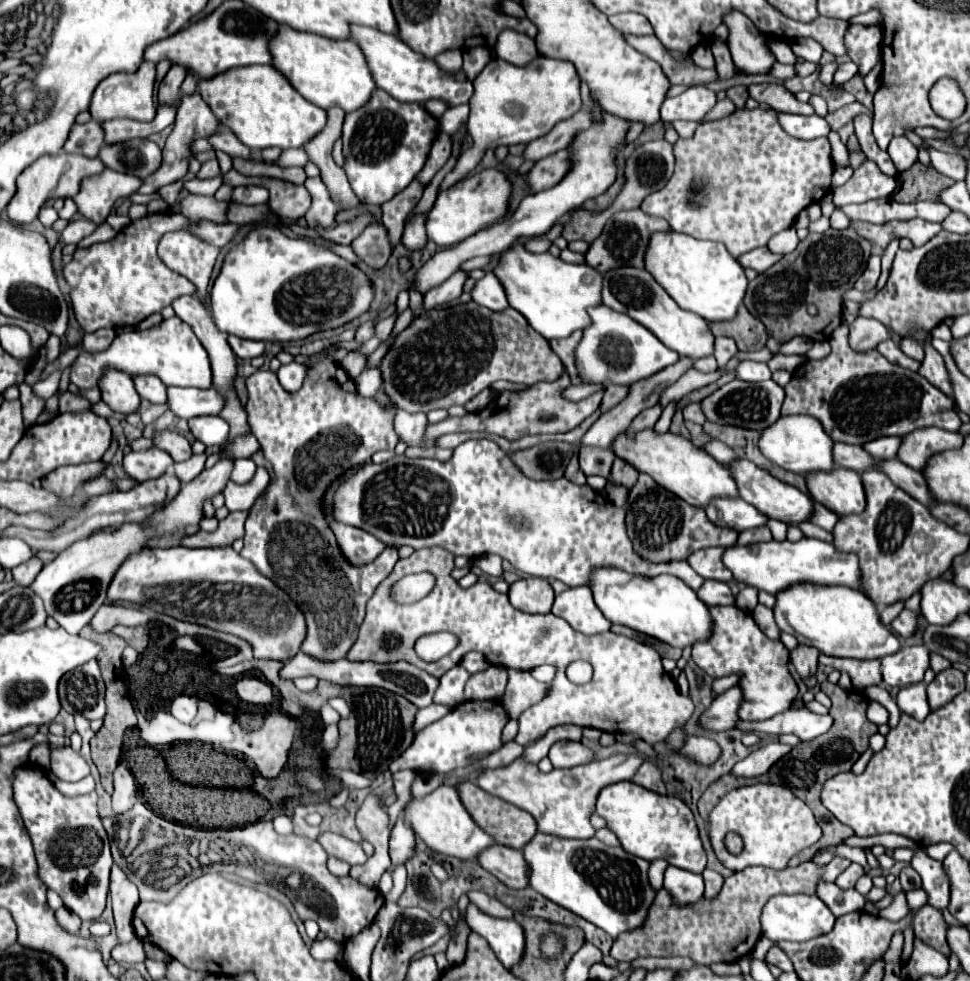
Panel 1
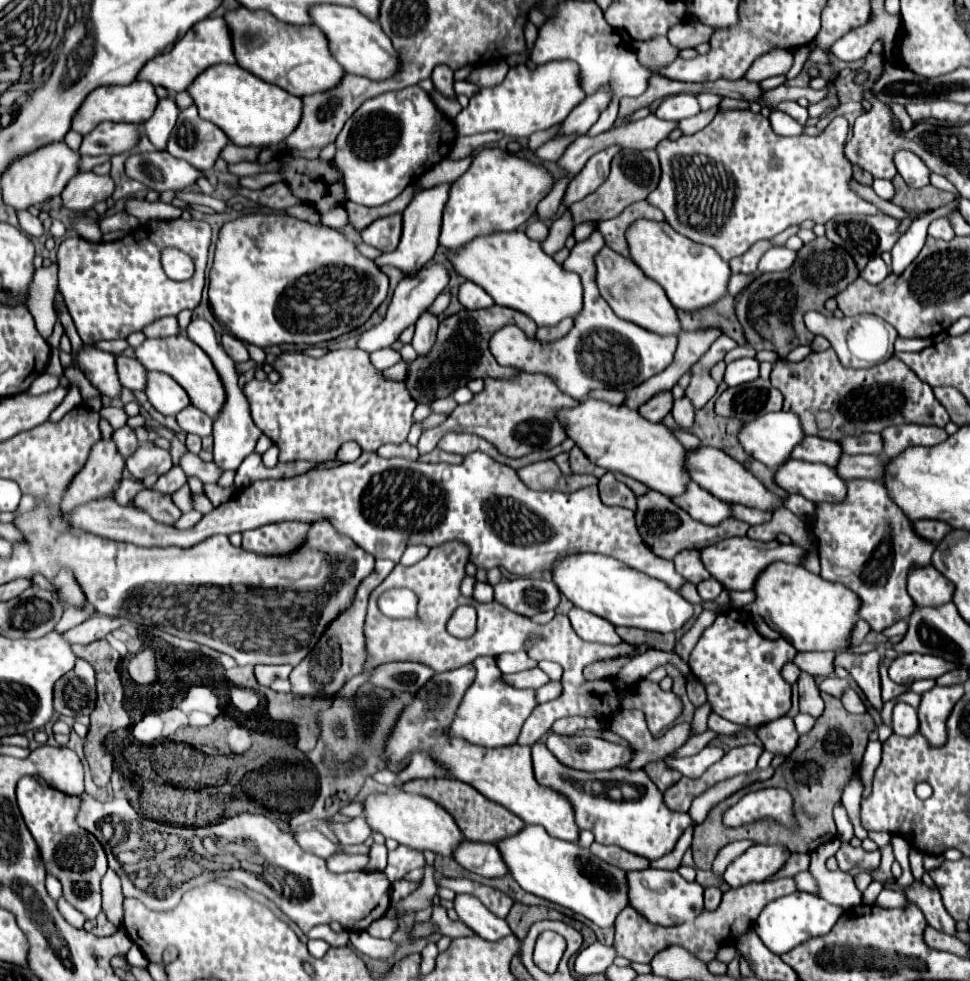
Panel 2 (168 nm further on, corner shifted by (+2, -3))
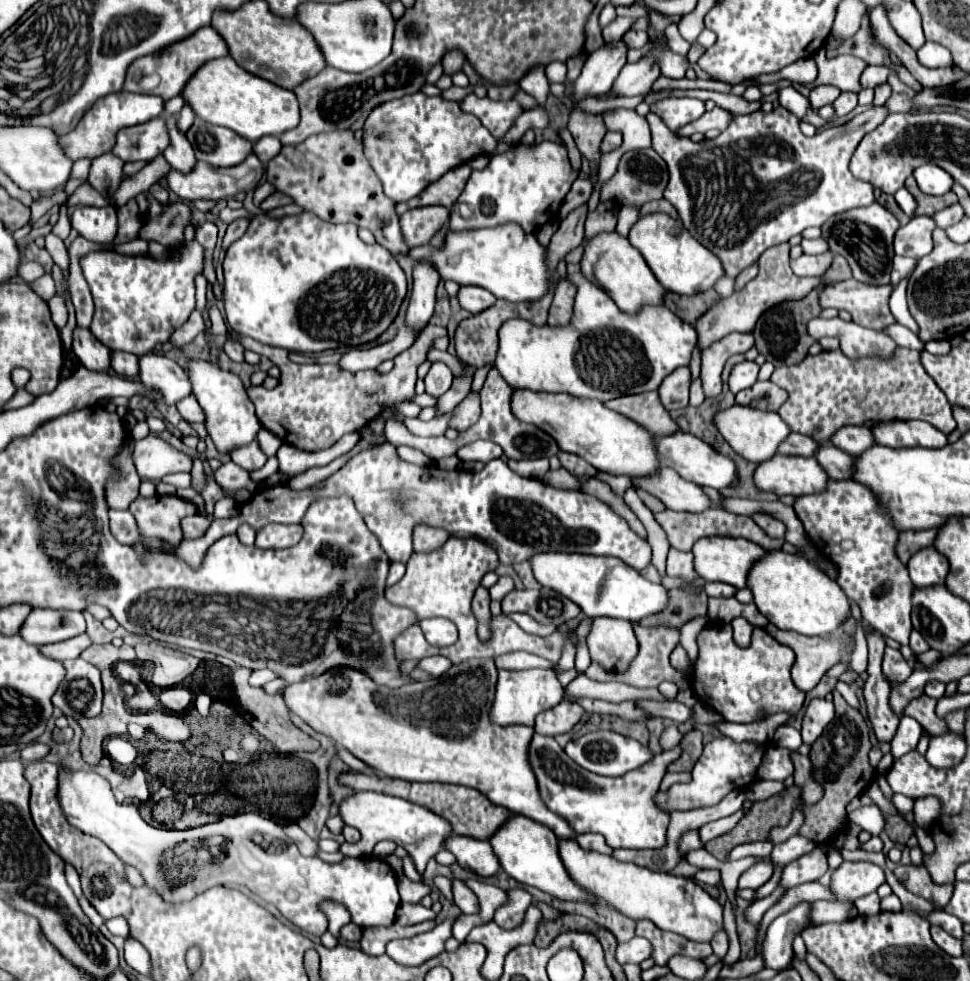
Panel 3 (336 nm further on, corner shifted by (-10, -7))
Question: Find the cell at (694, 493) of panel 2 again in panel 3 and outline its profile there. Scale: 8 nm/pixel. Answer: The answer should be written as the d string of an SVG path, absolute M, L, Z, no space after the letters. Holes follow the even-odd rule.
M662 467L660 475L652 475L648 479L634 479L634 485L656 495L672 511L704 513L712 507L710 497L696 483L682 479L670 467Z

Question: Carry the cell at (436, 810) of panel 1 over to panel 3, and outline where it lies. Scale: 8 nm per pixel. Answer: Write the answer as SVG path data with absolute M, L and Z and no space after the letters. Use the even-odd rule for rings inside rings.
M358 791L352 797L344 799L340 803L340 815L346 825L352 825L362 833L362 841L340 845L340 851L346 857L364 857L366 853L372 853L372 847L378 841L388 839L408 851L408 855L414 859L416 869L420 873L424 873L428 859L432 859L444 847L444 841L454 833L452 825L444 817L432 813L430 809L400 797L390 797L382 793L370 793L370 791Z

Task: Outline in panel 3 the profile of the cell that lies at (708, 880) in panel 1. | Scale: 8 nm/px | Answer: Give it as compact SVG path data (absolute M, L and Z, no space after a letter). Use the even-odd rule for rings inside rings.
M722 929L720 933L716 933L714 935L714 939L712 939L712 949L714 949L714 953L722 959L724 955L726 955L726 951L728 951L728 933L726 933L726 929Z

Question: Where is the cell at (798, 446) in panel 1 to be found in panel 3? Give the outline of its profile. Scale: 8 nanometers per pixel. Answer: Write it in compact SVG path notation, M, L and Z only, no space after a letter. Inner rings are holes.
M734 405L726 411L720 411L716 415L714 423L716 423L718 431L724 435L724 439L732 445L732 449L752 463L764 463L764 461L772 459L778 453L780 443L792 433L790 427L780 419L778 413L760 411L760 409L742 407L742 405Z

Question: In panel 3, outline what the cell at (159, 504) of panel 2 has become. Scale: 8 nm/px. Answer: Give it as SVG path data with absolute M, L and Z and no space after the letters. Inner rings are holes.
M196 513L192 517L184 517L180 521L180 527L182 527L182 533L186 539L194 539L194 537L204 535L204 531L210 527L210 517Z

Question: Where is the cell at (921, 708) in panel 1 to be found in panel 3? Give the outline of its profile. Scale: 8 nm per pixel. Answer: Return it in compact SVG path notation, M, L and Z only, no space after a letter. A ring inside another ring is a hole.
M904 715L904 717L900 719L900 727L898 727L898 731L896 731L896 735L894 735L892 743L890 743L890 745L892 745L892 755L894 755L894 759L898 759L900 755L916 749L918 741L920 741L920 735L922 735L920 723L918 723L916 719Z

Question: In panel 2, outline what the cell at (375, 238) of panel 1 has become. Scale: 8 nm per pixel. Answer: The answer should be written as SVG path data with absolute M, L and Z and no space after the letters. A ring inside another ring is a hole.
M394 213L382 219L376 219L372 225L368 225L362 231L362 237L364 237L364 243L388 253L398 247L400 233L402 233L402 213Z

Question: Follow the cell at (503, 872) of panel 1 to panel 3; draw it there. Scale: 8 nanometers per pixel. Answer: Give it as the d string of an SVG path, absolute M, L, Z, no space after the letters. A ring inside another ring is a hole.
M452 835L444 843L444 849L454 853L454 857L464 869L474 871L480 877L492 877L500 869L500 861L496 859L496 853L492 851L492 845L488 841L484 843L472 837Z

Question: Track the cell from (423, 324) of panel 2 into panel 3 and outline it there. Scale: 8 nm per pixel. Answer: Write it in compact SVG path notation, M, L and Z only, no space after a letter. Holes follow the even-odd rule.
M442 361L432 363L432 367L430 367L430 371L428 371L426 379L424 379L426 393L434 395L434 397L444 395L452 387L452 379L454 377L452 377L452 373L450 373L450 369L448 369L446 363L442 363Z

